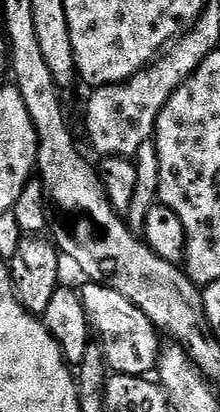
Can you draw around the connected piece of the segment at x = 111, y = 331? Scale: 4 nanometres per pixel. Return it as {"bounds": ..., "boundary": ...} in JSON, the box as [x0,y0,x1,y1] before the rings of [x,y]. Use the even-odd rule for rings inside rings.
{"bounds":[80,283,164,377],"boundary":[[[86,283],[83,286],[80,292],[84,311],[90,321],[96,344],[102,349],[103,359],[109,372],[133,377],[153,374],[158,368],[158,354],[164,348],[164,341],[160,331],[148,319],[148,315],[144,315],[144,311],[140,311],[140,307],[132,303],[132,299],[124,299],[120,291],[112,291],[112,287],[93,283]]]}

